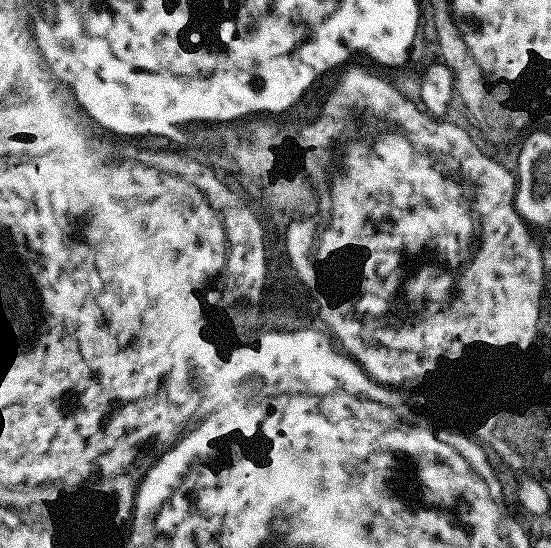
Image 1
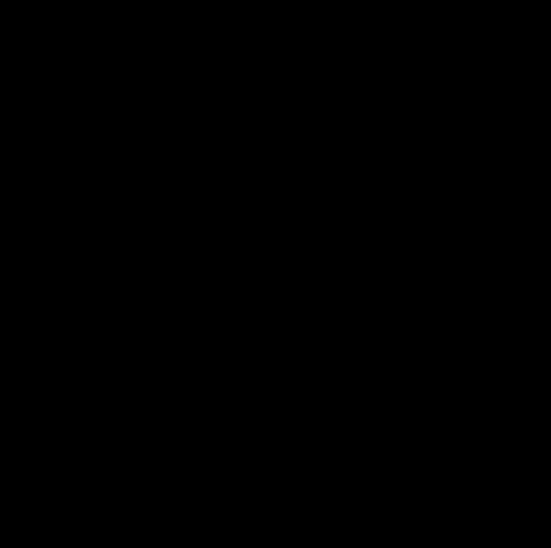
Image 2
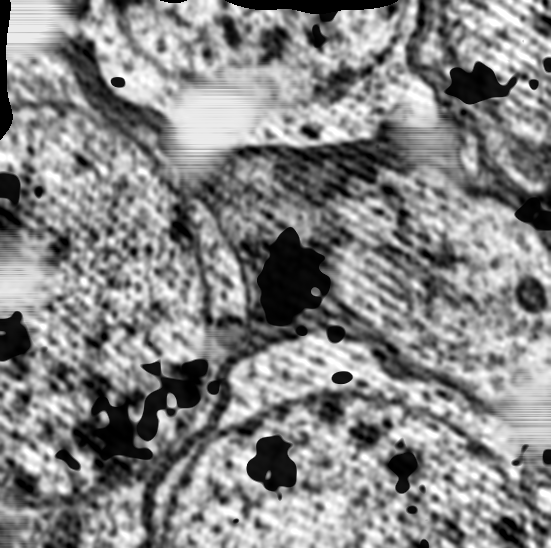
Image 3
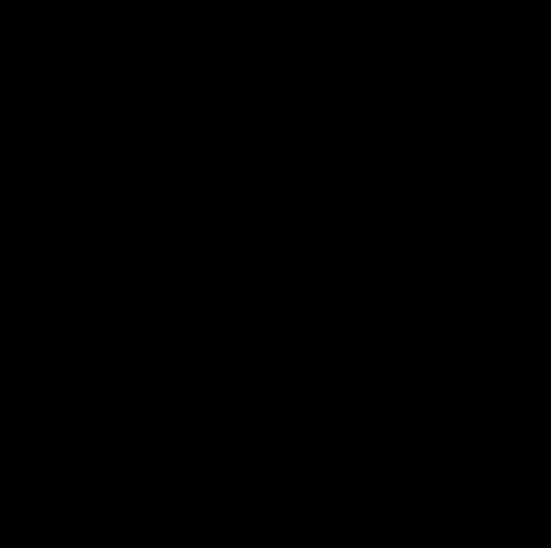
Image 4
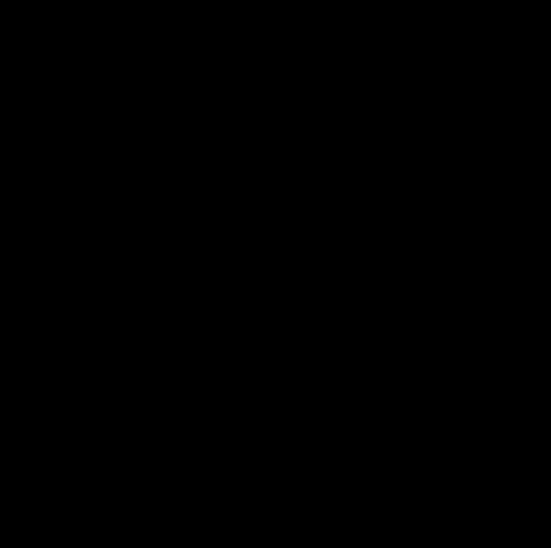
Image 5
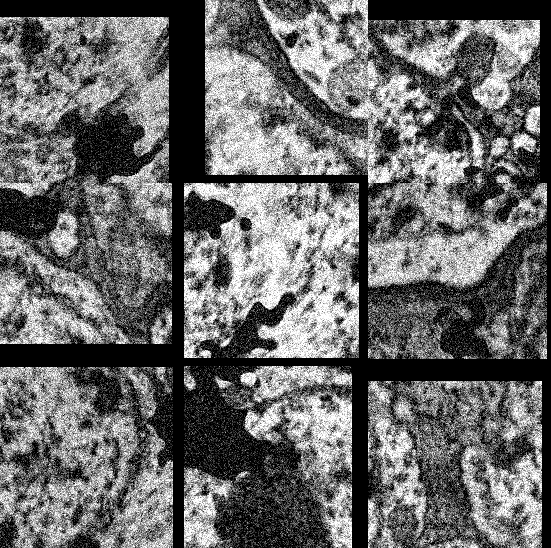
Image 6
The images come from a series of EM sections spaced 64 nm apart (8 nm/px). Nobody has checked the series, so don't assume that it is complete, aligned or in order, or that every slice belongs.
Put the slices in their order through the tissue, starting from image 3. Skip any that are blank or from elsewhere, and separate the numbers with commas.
3, 1, 6

